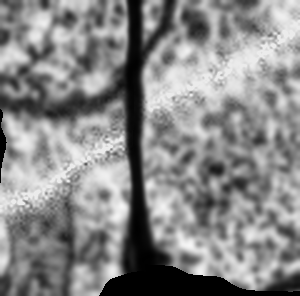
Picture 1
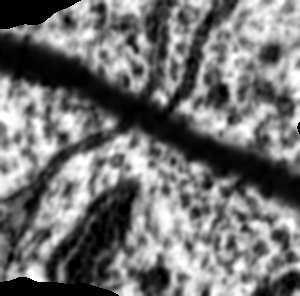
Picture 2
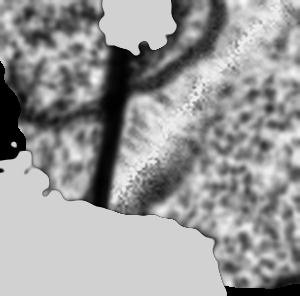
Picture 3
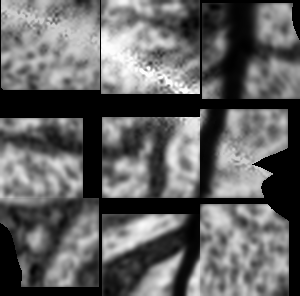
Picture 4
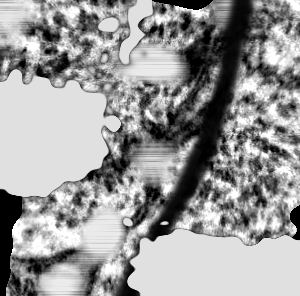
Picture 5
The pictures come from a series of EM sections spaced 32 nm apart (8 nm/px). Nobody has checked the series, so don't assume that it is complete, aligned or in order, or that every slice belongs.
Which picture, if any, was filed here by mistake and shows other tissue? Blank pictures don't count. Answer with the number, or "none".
none

